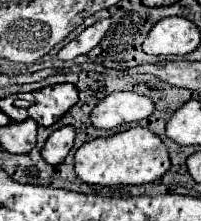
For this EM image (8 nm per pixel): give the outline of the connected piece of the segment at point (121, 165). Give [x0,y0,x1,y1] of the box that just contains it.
[75,128,169,186]

